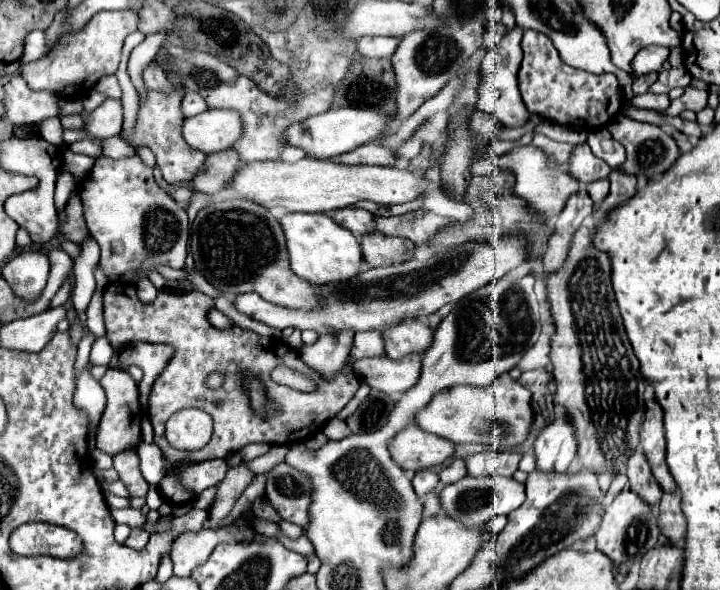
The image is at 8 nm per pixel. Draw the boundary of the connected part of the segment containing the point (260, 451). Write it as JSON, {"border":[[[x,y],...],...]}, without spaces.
{"border":[[[253,443],[243,447],[239,453],[244,462],[249,462],[258,456],[266,454],[270,450],[270,445],[265,443]]]}

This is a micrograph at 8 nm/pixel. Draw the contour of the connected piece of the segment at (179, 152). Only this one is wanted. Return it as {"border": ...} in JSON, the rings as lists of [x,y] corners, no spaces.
{"border":[[[148,90],[148,100],[140,100],[140,110],[138,110],[138,122],[134,126],[132,134],[132,146],[148,146],[158,162],[158,168],[162,170],[162,176],[166,182],[188,182],[192,176],[202,168],[206,154],[192,150],[180,130],[182,130],[182,112],[180,112],[180,94],[162,94],[162,92],[152,92]]]}

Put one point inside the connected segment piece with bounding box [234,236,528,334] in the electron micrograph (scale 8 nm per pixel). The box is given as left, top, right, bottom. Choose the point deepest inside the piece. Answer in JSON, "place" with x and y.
{"place":[380,297]}

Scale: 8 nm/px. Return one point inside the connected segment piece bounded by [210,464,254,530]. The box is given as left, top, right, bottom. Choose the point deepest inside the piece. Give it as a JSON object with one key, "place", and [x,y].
{"place":[229,490]}

